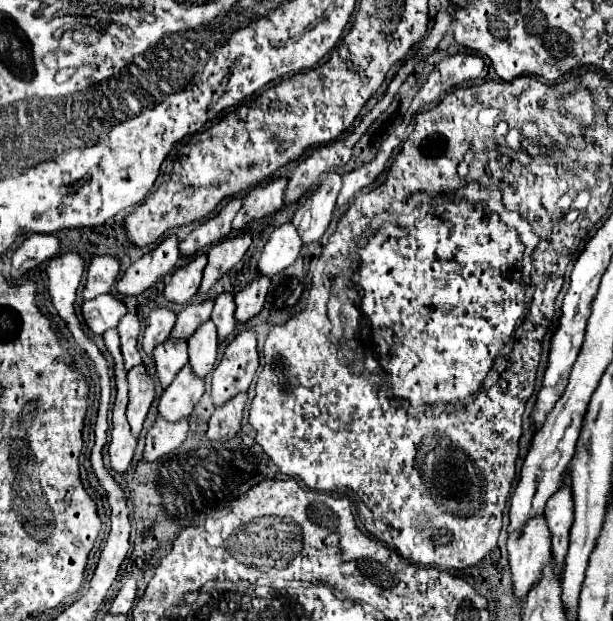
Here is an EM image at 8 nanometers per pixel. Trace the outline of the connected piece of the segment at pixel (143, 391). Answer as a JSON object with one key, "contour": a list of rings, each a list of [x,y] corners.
{"contour":[[[142,363],[128,371],[128,383],[130,383],[128,423],[134,431],[134,435],[138,435],[142,429],[142,423],[148,415],[148,409],[154,401],[154,377],[146,373],[146,367]]]}

